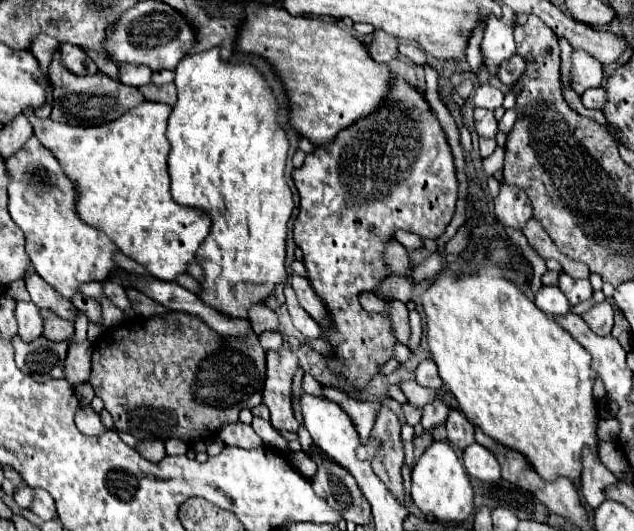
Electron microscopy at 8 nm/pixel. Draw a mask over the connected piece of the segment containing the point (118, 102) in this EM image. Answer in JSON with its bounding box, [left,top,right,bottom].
[48,49,144,127]

